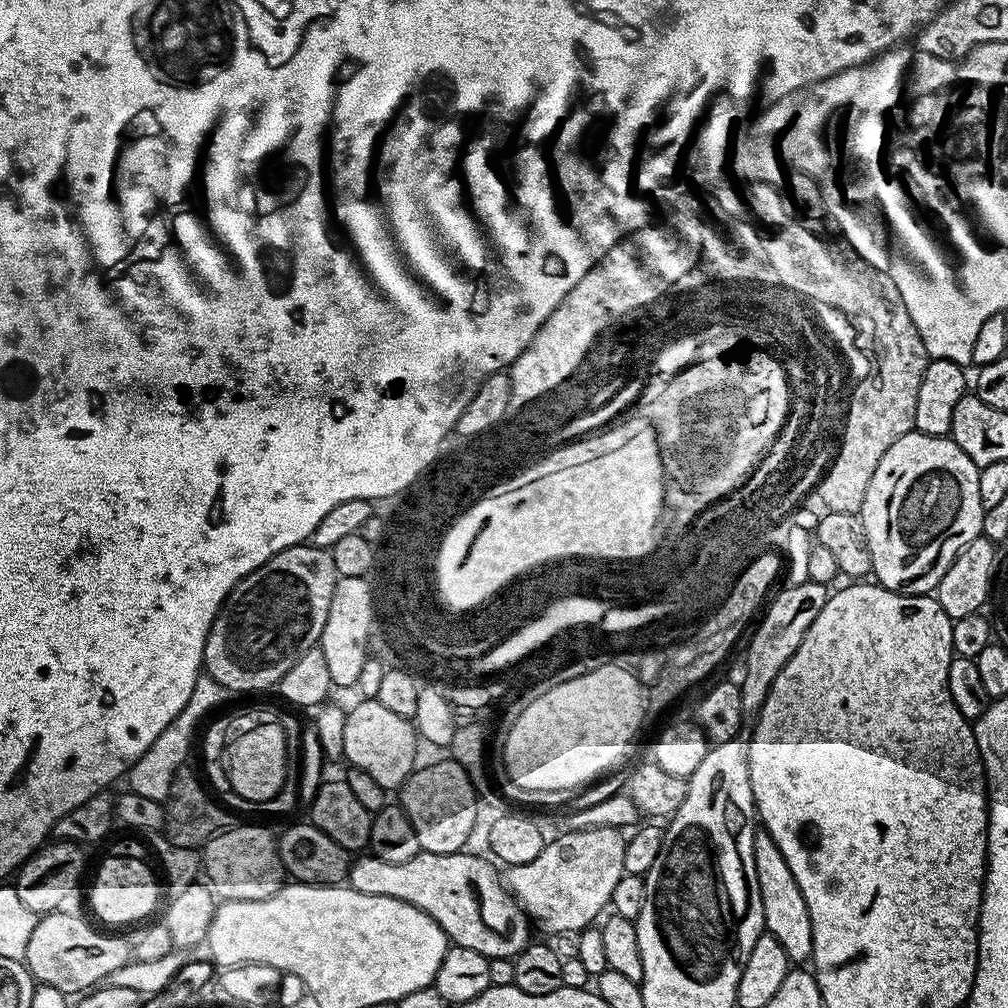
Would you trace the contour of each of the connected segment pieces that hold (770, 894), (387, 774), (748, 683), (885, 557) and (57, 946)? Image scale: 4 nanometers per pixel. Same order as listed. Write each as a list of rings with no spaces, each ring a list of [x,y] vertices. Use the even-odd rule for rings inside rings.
[[[763,830],[757,831],[754,838],[754,874],[758,878],[758,894],[762,894],[762,914],[767,935],[782,942],[782,950],[786,950],[793,965],[800,966],[811,961],[812,927],[810,910],[806,910],[806,898],[802,898],[802,890],[798,890],[798,882],[794,874],[790,874],[790,866],[786,866],[782,850],[778,850],[774,838]]]
[[[361,699],[359,703],[350,708],[345,718],[343,759],[351,767],[370,774],[370,778],[374,778],[378,786],[386,790],[399,789],[412,775],[414,765],[417,763],[415,760],[418,733],[413,721],[409,717],[393,714],[377,700]]]
[[[810,579],[802,586],[781,588],[781,592],[776,597],[773,595],[767,601],[766,611],[759,617],[760,625],[758,625],[759,620],[755,625],[756,633],[753,634],[752,641],[748,644],[748,653],[744,656],[744,680],[739,681],[739,686],[742,713],[745,717],[759,716],[762,706],[770,694],[772,684],[786,666],[786,662],[790,662],[794,650],[798,650],[798,646],[802,646],[802,642],[806,638],[806,630],[810,630],[814,618],[818,618],[818,614],[822,614],[822,606],[826,606],[830,595],[825,585],[815,584]]]
[[[913,430],[907,432],[902,438],[898,438],[898,442],[894,442],[894,446],[890,446],[890,450],[886,450],[886,454],[882,454],[882,462],[878,462],[878,466],[874,470],[874,478],[870,478],[870,486],[866,486],[866,498],[858,513],[862,526],[866,530],[866,542],[870,546],[871,575],[874,577],[875,583],[891,592],[901,592],[904,596],[927,596],[935,593],[942,574],[946,574],[946,570],[950,570],[950,562],[954,562],[954,558],[958,558],[961,550],[983,533],[986,509],[982,506],[982,498],[978,498],[979,477],[980,469],[977,468],[976,463],[970,458],[966,458],[964,451],[948,436],[927,436]]]
[[[57,910],[39,917],[33,934],[27,943],[23,963],[28,965],[28,971],[32,974],[32,979],[36,984],[45,984],[46,986],[54,986],[54,990],[65,994],[87,993],[89,990],[103,985],[107,981],[110,974],[114,974],[114,970],[118,970],[118,966],[127,964],[130,959],[130,944],[127,944],[120,936],[107,936],[99,927],[91,928],[86,921],[80,916],[75,916],[72,912],[64,912],[65,910]]]

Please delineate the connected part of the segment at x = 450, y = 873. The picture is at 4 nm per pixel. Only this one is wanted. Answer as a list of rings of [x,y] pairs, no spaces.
[[[422,850],[406,862],[382,862],[382,858],[371,854],[357,856],[360,857],[355,857],[348,869],[347,887],[358,890],[358,894],[398,898],[398,902],[418,906],[418,910],[430,914],[442,926],[455,947],[478,950],[478,954],[494,960],[515,958],[528,947],[528,914],[502,890],[502,876],[496,873],[495,863],[487,864],[482,857],[471,856],[468,850],[450,854]]]

